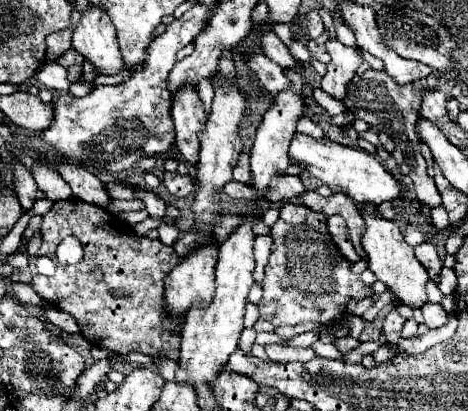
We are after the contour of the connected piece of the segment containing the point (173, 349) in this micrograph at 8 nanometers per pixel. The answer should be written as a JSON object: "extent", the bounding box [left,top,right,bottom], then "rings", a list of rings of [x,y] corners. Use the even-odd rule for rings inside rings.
{"extent":[31,199,181,363],"rings":[[[65,199],[65,201],[57,201],[51,211],[43,217],[43,227],[41,227],[41,235],[47,235],[47,257],[55,257],[55,249],[61,243],[61,239],[65,239],[67,235],[75,235],[83,249],[85,255],[77,265],[57,265],[55,275],[45,277],[35,273],[31,279],[31,287],[51,305],[55,305],[57,309],[73,315],[81,327],[81,335],[85,339],[91,341],[91,345],[95,347],[105,347],[111,349],[115,353],[131,353],[131,351],[141,351],[145,355],[161,355],[167,357],[175,363],[179,363],[179,345],[181,345],[181,333],[171,333],[163,329],[163,321],[169,317],[169,313],[165,311],[165,287],[163,287],[163,279],[165,275],[179,263],[177,253],[173,251],[173,247],[163,245],[159,239],[149,239],[149,237],[137,237],[133,227],[127,225],[123,219],[119,219],[117,215],[113,215],[111,211],[105,211],[103,207],[85,203],[81,199]],[[93,265],[99,265],[103,269],[103,281],[97,283],[89,277],[89,269]],[[111,291],[125,291],[129,293],[129,297],[115,297]]]}

